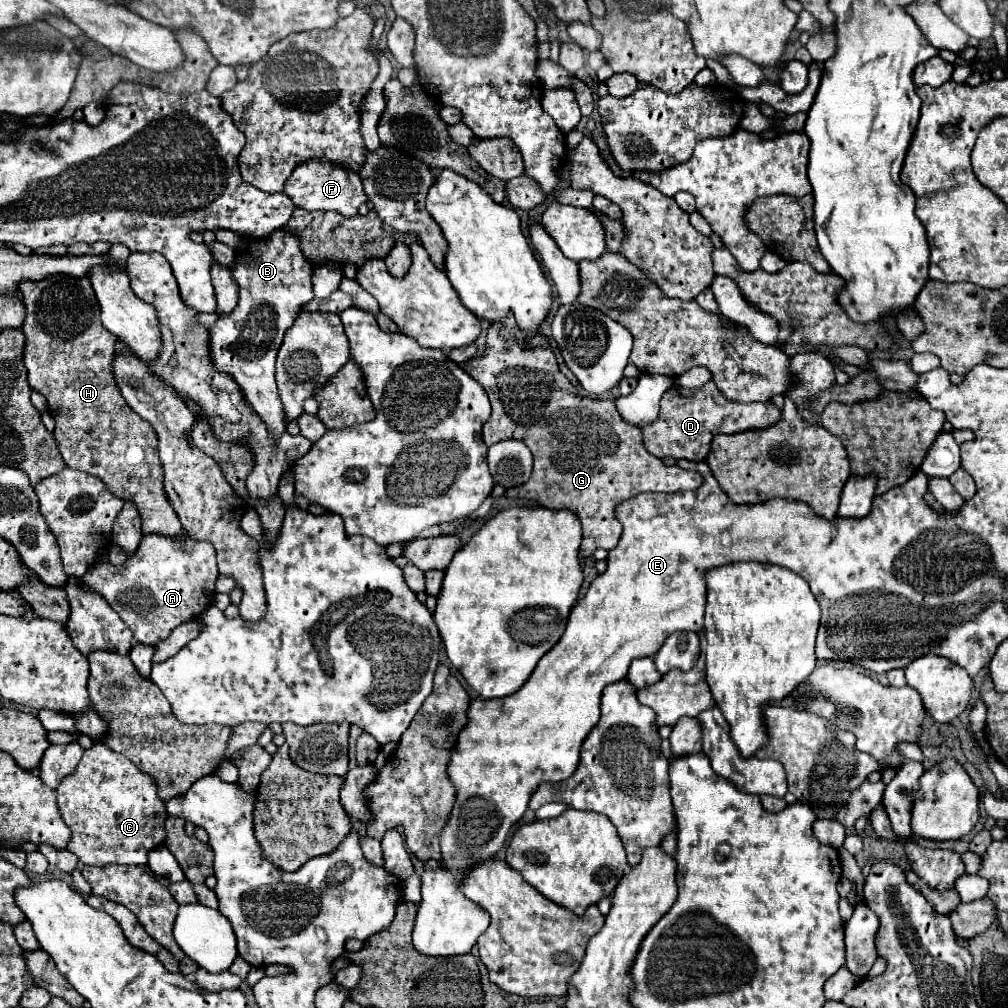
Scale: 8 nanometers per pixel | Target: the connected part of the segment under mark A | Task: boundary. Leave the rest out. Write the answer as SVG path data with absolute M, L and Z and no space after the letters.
M146 534L134 552L122 566L102 564L84 574L84 588L100 592L106 602L118 612L124 624L134 632L134 638L142 644L162 642L182 622L194 620L216 596L216 552L208 542L190 540L180 546L176 538L164 538L164 534Z

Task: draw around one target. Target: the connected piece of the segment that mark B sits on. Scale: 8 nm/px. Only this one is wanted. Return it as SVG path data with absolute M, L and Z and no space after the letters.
M282 228L272 232L268 238L242 236L240 246L236 248L236 266L232 268L240 286L238 306L230 316L218 318L210 330L208 342L212 364L216 364L216 370L230 374L238 386L242 386L246 400L266 424L274 442L280 440L280 434L284 434L288 426L274 380L276 352L282 344L284 332L298 316L300 306L314 298L312 270L312 264L298 248L298 240Z

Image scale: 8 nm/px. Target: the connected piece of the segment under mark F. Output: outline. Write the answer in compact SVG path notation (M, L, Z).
M308 160L308 162L296 166L292 176L286 180L284 194L288 194L298 208L304 208L310 212L312 210L334 210L344 216L356 216L358 206L368 200L368 196L362 188L360 176L356 172L348 172L328 160Z

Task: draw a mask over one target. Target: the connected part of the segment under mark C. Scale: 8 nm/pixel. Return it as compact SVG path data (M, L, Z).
M102 744L84 752L76 772L64 778L56 794L60 814L72 830L68 850L84 864L146 864L146 854L166 840L164 820L168 814L156 794L154 778Z

